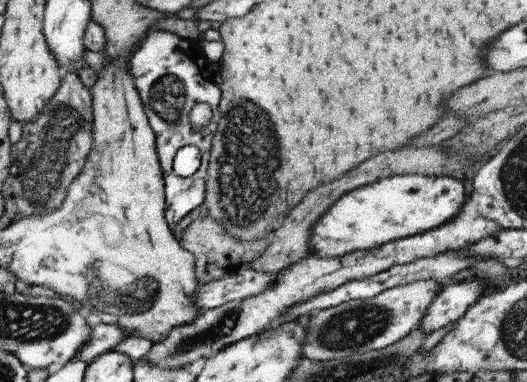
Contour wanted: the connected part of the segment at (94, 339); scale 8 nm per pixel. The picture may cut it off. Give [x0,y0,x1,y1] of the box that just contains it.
[73,323,131,364]

